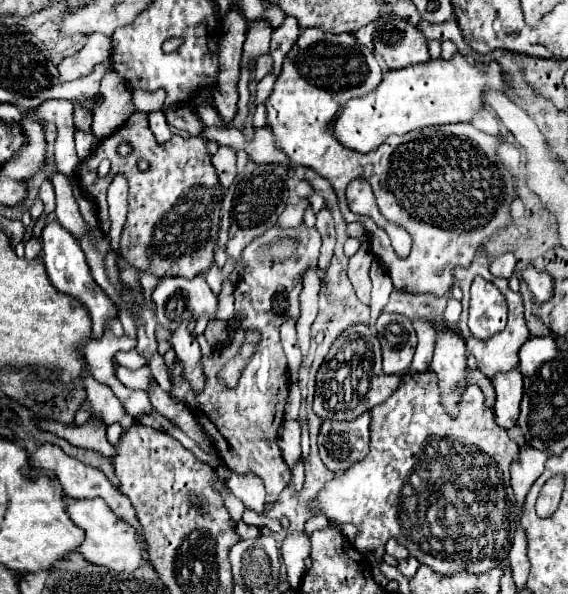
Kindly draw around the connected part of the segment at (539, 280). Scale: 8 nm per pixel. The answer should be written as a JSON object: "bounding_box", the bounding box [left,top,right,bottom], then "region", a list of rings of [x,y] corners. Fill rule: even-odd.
{"bounding_box":[522,265,552,301],"region":[[[526,265],[522,269],[522,279],[526,281],[528,289],[532,291],[536,301],[548,301],[548,297],[552,297],[552,277],[546,271],[538,271],[532,265]]]}

